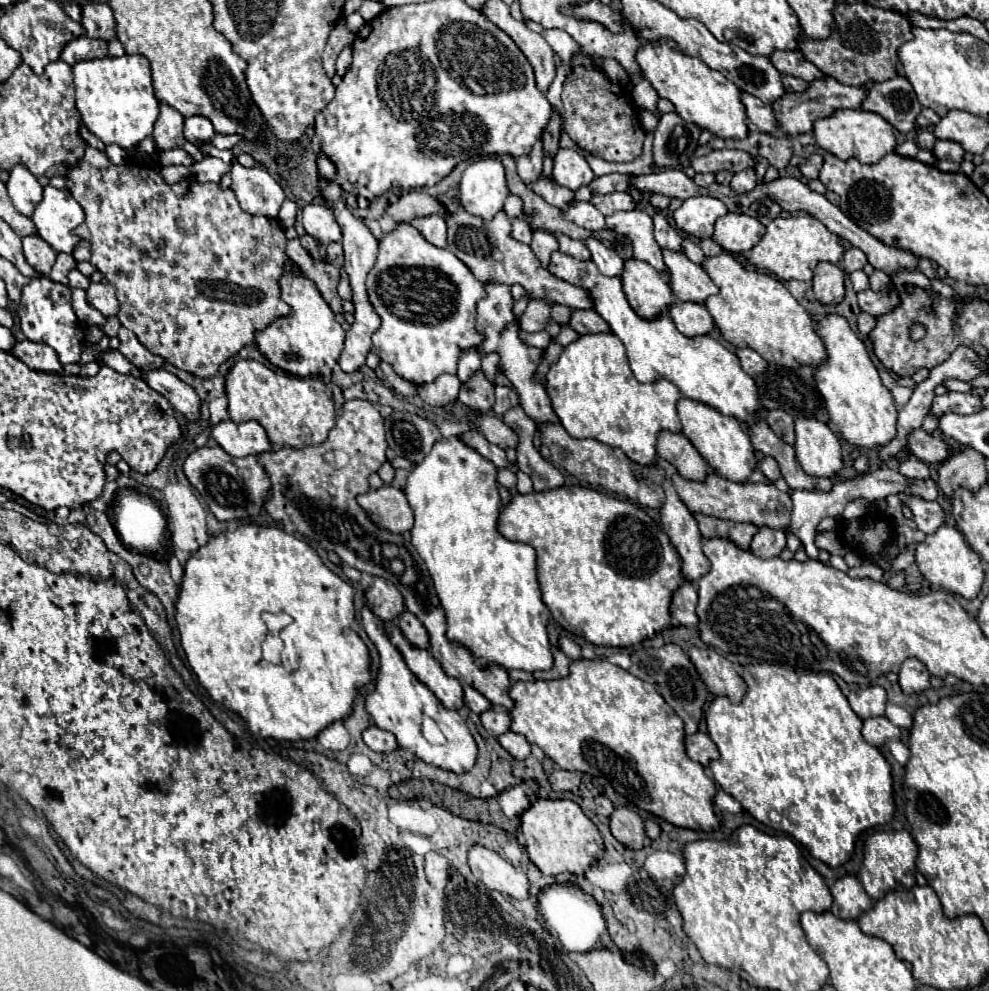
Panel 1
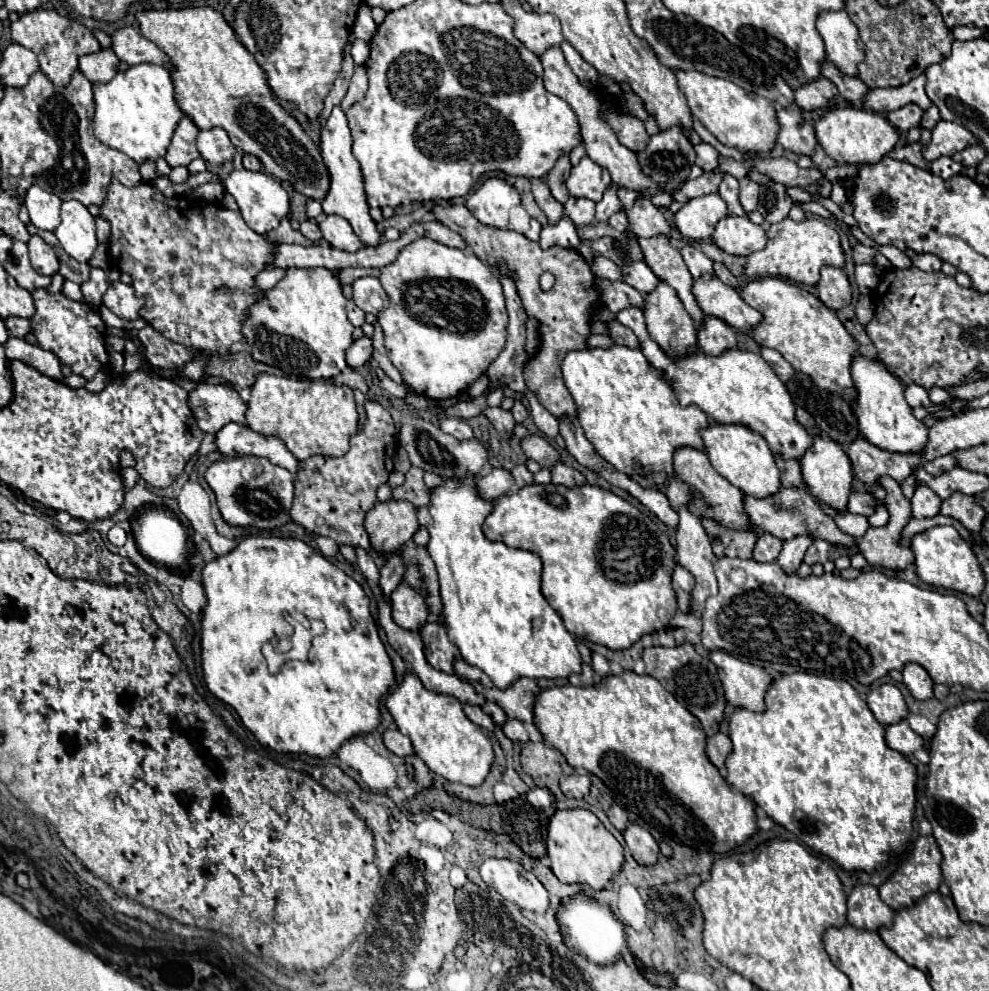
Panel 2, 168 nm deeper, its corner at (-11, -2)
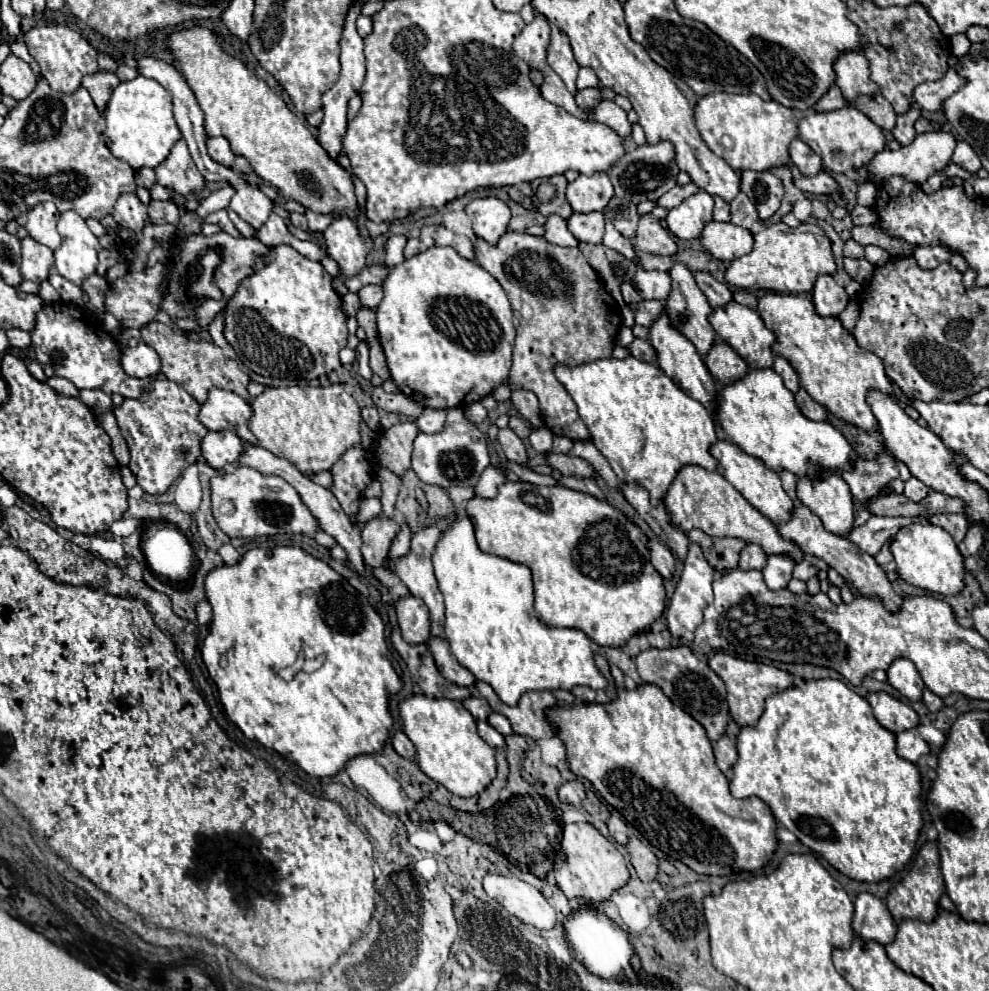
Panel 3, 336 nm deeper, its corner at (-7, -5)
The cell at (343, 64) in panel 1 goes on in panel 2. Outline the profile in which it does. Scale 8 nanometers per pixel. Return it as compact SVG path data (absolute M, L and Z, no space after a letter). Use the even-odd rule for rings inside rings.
M356 66L354 68L354 74L352 74L352 80L350 80L350 88L346 92L346 96L342 98L342 108L350 108L354 102L360 102L366 94L366 88L368 88L368 76L366 76L366 68L364 66Z

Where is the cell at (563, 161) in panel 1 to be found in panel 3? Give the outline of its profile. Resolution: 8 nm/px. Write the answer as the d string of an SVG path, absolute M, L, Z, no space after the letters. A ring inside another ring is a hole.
M594 173L592 177L578 175L578 179L572 181L566 191L566 199L572 205L574 213L604 211L612 195L614 189L606 173Z

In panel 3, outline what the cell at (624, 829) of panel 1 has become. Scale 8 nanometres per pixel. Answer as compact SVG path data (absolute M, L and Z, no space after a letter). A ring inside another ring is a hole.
M630 839L626 849L630 853L630 863L634 865L638 877L642 881L654 881L658 873L658 857L646 845L642 845L640 839Z

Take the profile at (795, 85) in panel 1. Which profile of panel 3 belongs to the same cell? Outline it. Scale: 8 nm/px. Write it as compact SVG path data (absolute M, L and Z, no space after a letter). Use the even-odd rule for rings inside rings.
M832 85L828 89L828 93L816 103L816 111L836 111L836 109L842 109L846 107L846 99L842 97L842 91L838 85Z

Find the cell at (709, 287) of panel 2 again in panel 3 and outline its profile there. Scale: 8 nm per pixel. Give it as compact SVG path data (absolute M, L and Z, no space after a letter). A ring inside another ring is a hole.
M732 301L726 307L714 309L714 313L710 315L710 323L718 333L718 337L730 347L734 347L734 351L738 351L738 355L748 363L748 367L772 367L776 357L776 353L772 351L772 345L776 343L776 335L770 329L766 329L758 311L750 307L742 307L736 301Z

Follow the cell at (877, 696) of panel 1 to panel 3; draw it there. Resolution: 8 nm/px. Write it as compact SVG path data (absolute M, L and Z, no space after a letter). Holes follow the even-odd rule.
M868 693L866 699L872 705L878 723L892 733L900 733L920 725L918 713L910 705L890 697L888 693Z

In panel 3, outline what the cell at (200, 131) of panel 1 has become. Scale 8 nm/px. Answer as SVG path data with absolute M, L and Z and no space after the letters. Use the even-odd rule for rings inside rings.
M210 137L208 139L208 153L214 161L218 161L224 167L234 167L234 153L230 149L230 143L224 137Z

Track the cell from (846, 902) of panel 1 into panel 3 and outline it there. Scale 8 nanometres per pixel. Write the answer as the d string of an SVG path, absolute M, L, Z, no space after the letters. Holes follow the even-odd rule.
M860 893L854 901L854 909L856 913L852 927L856 935L866 941L876 941L880 945L888 945L894 941L896 921L878 897L874 897L872 893Z

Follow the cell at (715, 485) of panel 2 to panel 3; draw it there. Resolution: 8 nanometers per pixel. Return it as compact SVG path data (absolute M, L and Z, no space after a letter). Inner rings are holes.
M698 465L682 467L668 489L664 507L670 513L670 523L674 523L674 527L682 529L684 533L694 527L712 537L738 537L746 543L760 545L766 555L786 555L794 563L798 563L798 559L804 555L794 541L784 539L776 525L758 513L718 471L706 471Z

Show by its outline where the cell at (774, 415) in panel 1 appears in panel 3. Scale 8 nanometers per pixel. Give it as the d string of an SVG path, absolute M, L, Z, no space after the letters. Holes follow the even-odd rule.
M800 389L800 391L796 393L796 403L798 403L800 411L802 411L808 419L814 419L814 421L826 421L826 419L828 419L826 407L822 407L820 403L816 403L804 389Z

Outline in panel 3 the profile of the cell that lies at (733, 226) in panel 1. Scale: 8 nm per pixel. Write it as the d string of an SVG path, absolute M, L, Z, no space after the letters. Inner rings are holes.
M710 221L700 235L700 243L704 251L714 255L716 259L734 261L752 251L754 237L748 229L738 227L734 223L718 223Z

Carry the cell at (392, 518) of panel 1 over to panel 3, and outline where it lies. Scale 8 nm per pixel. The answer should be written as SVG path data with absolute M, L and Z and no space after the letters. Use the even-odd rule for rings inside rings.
M374 517L362 527L362 557L368 567L382 567L396 533L398 523L386 517Z

